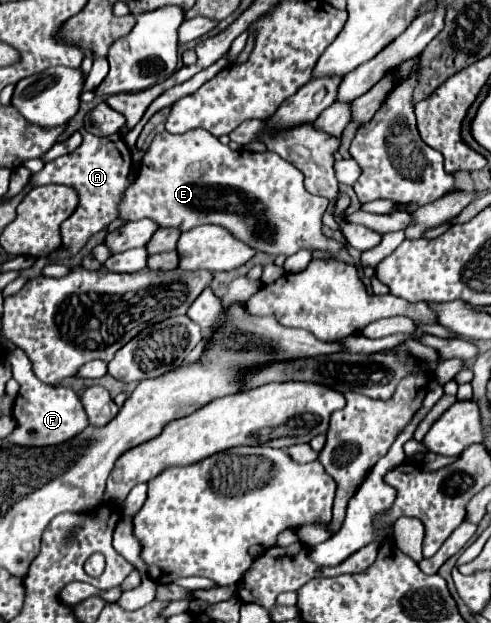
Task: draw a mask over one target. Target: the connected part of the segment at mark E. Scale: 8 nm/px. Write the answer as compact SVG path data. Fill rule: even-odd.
M189 130L187 134L157 134L143 158L143 166L137 172L137 178L127 188L123 202L121 202L121 216L123 220L141 220L151 218L159 226L179 228L187 232L201 224L217 224L227 228L235 238L243 240L251 248L267 254L285 254L291 256L303 248L307 250L327 250L337 252L343 244L329 240L321 232L321 214L329 206L327 198L309 194L303 186L303 174L281 156L273 152L247 152L247 150L231 150L229 146L221 144L215 136L207 130Z

